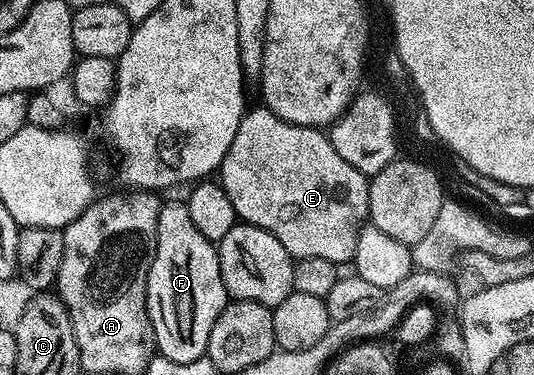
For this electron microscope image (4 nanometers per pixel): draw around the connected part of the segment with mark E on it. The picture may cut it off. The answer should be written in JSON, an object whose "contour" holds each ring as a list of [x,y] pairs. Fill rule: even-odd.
{"contour":[[[267,106],[249,109],[238,124],[234,144],[222,160],[218,171],[220,187],[230,196],[234,212],[241,223],[269,230],[293,259],[322,256],[337,264],[351,263],[356,257],[358,236],[368,222],[369,179],[358,168],[346,164],[323,129],[284,122]]]}

